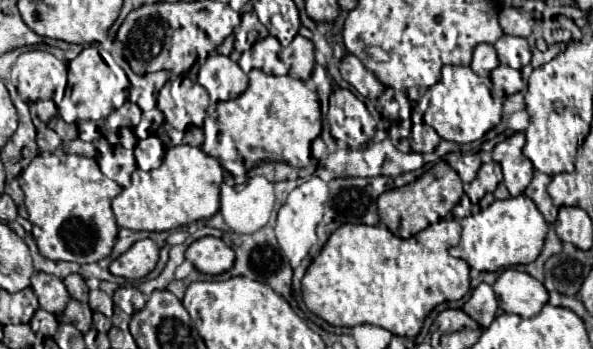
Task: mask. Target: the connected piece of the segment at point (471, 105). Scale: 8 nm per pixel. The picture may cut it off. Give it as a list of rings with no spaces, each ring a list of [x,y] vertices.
[[[445,66],[441,80],[429,88],[429,94],[429,108],[423,120],[435,128],[443,140],[467,144],[483,138],[487,130],[501,122],[501,102],[491,96],[489,88],[469,66]]]

